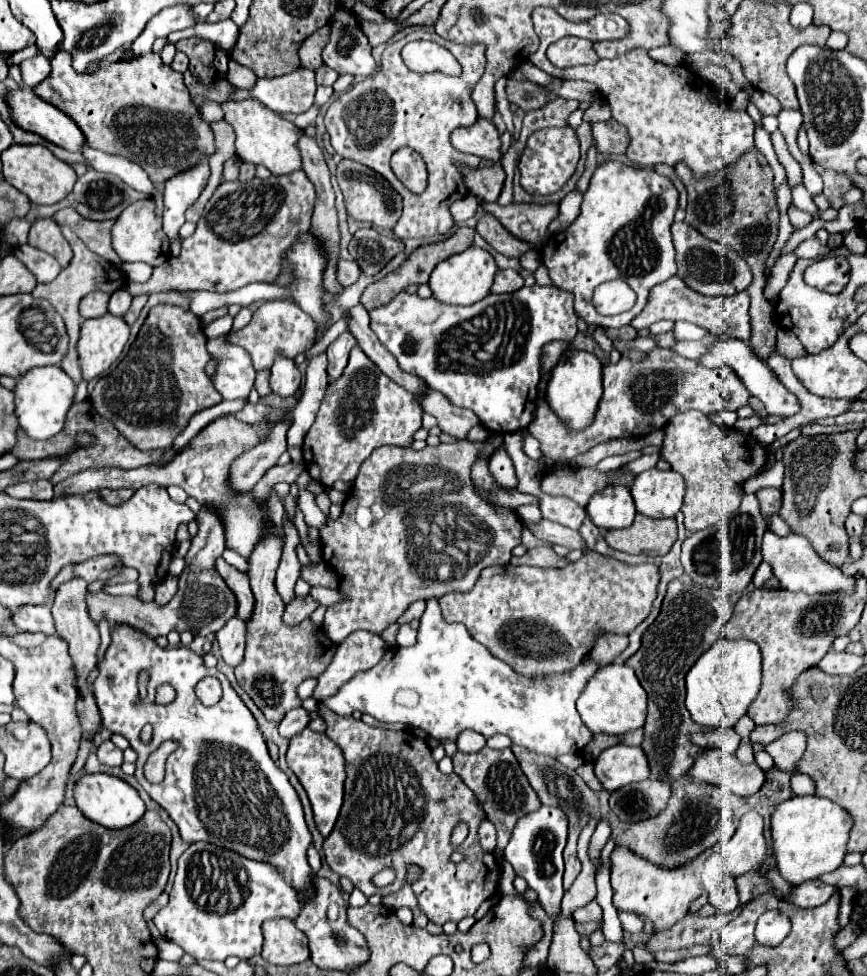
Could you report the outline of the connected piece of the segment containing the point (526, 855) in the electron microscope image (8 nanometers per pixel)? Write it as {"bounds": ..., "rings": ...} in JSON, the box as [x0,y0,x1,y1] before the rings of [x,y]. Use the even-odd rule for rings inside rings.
{"bounds":[504,806,568,922],"rings":[[[540,806],[536,812],[526,814],[516,822],[512,830],[512,838],[504,848],[504,860],[512,864],[514,872],[520,878],[524,878],[532,890],[536,890],[538,902],[554,922],[560,914],[560,900],[564,896],[562,850],[566,846],[566,828],[568,828],[568,820],[564,818],[562,810],[554,806]]]}

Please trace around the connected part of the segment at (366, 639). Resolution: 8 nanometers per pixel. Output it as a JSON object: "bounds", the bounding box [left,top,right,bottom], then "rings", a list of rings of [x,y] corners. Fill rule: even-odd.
{"bounds":[312,630,386,702],"rings":[[[364,630],[352,632],[344,642],[336,646],[332,662],[326,672],[318,676],[318,686],[314,688],[312,696],[320,702],[322,698],[336,694],[336,688],[352,678],[352,674],[372,668],[376,662],[380,662],[384,650],[386,644],[378,634],[370,634]]]}

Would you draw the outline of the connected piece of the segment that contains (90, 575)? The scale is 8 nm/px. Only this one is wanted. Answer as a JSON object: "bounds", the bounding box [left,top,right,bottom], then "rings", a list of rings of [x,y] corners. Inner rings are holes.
{"bounds":[52,554,124,590],"rings":[[[102,554],[102,556],[94,556],[82,564],[68,564],[60,570],[60,574],[54,578],[52,588],[56,590],[62,582],[80,576],[86,582],[96,582],[96,580],[108,580],[112,576],[116,576],[120,570],[124,568],[122,560],[116,554]]]}

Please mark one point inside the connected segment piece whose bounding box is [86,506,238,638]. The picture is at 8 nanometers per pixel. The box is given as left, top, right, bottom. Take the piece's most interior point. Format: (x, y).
(203, 604)

